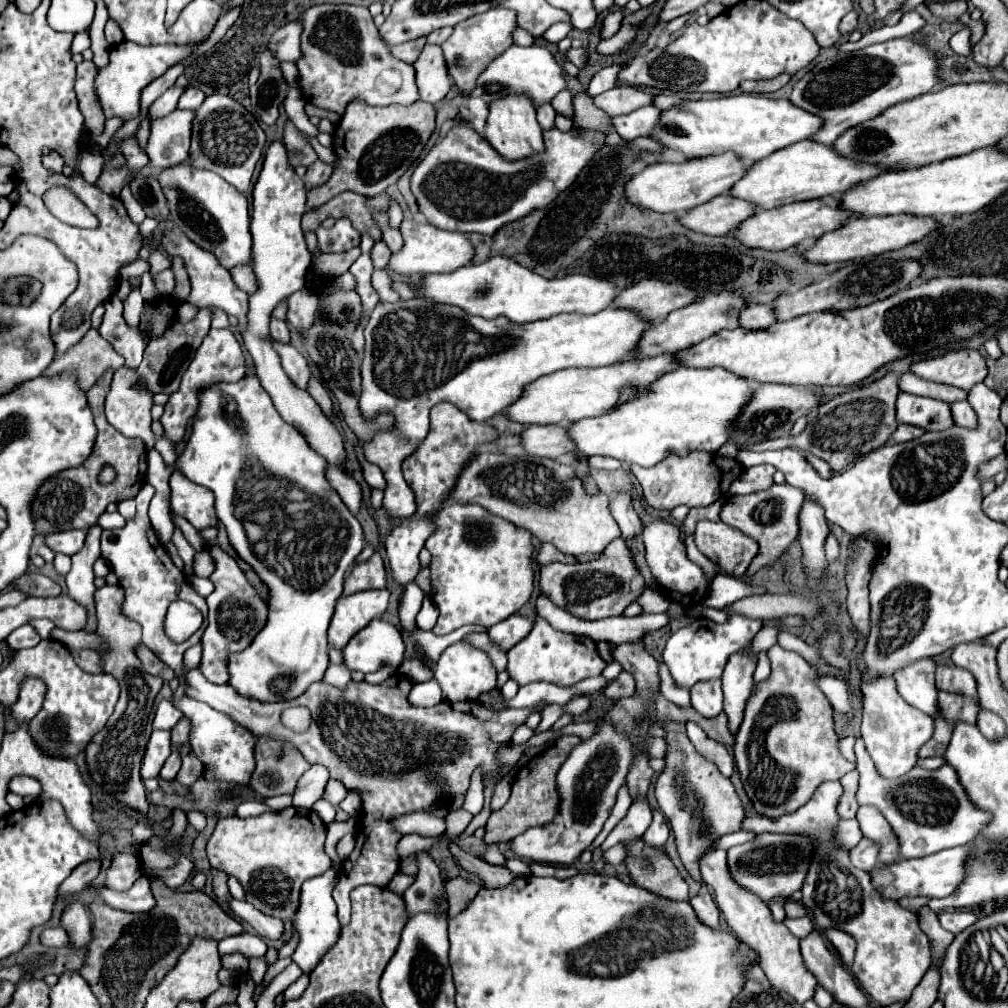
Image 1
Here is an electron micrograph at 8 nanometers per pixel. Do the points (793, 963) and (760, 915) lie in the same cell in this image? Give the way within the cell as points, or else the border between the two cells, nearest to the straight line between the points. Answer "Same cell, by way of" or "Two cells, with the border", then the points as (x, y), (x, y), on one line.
Same cell, by way of (774, 943)

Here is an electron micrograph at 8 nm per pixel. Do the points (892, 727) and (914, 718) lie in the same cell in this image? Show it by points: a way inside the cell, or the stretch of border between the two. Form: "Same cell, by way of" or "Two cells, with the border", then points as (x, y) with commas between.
Same cell, by way of (903, 727)

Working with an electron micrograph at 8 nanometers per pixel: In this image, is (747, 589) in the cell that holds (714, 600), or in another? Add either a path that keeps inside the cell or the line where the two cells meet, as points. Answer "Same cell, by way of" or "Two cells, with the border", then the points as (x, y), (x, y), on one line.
Same cell, by way of (730, 594)

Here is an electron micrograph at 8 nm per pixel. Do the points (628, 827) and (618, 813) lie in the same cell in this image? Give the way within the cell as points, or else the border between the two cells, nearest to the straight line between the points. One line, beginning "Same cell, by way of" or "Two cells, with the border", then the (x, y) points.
Two cells, with the border (601, 847), (601, 844), (605, 842), (607, 836), (611, 833), (611, 830), (627, 816), (633, 801)

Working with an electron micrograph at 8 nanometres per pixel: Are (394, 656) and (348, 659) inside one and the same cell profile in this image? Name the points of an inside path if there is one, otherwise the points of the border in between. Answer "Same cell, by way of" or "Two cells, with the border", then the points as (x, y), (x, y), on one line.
Same cell, by way of (351, 654)

